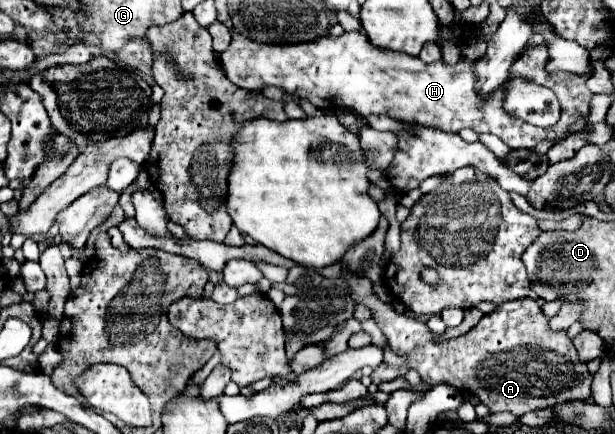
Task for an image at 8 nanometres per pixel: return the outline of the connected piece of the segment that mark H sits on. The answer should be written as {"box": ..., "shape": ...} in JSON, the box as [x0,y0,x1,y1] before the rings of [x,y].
{"box":[222,30,592,148],"shape":[[[232,30],[232,42],[222,58],[222,68],[228,80],[246,90],[262,90],[264,84],[272,84],[280,86],[294,98],[308,98],[324,112],[352,110],[358,112],[358,116],[388,114],[402,122],[434,126],[444,132],[472,128],[478,134],[496,134],[510,148],[534,148],[540,140],[560,142],[568,136],[568,128],[576,120],[588,118],[588,104],[592,98],[586,88],[588,78],[576,78],[576,74],[562,72],[550,74],[546,72],[546,64],[546,48],[534,46],[514,60],[510,76],[520,74],[522,78],[532,78],[532,82],[540,82],[540,86],[550,88],[556,94],[562,106],[562,118],[552,128],[536,128],[508,116],[502,106],[504,90],[500,88],[496,88],[488,100],[480,98],[474,88],[474,62],[460,60],[456,66],[450,66],[440,60],[424,64],[420,58],[372,46],[364,32],[344,32],[338,38],[324,36],[296,46],[262,46]]]}

